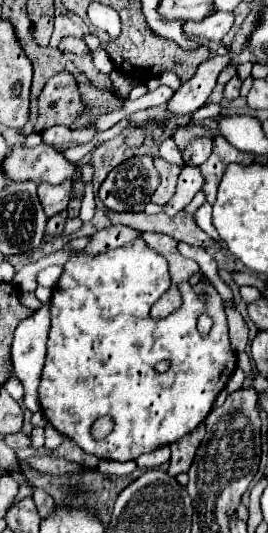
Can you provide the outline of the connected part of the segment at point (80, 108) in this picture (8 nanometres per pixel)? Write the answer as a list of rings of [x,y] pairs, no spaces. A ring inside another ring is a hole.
[[[66,71],[58,73],[44,85],[44,91],[40,95],[36,131],[42,133],[54,125],[68,127],[82,113],[84,113],[84,103],[80,99],[74,77],[68,75]]]

